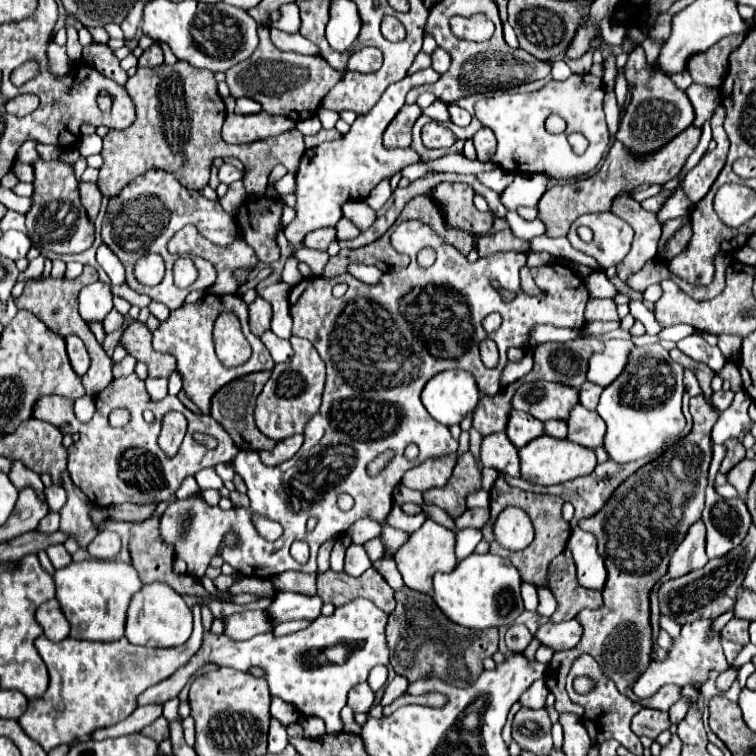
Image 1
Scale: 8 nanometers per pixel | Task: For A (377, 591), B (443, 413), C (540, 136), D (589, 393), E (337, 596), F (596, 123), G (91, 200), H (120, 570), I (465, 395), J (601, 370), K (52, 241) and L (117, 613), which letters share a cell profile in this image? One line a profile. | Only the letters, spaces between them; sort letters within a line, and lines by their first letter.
A E
B I
C F
D
G
H L
J
K

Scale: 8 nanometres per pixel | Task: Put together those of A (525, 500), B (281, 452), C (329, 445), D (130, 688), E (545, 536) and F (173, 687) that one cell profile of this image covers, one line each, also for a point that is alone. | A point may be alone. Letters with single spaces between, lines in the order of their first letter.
A E
B
C
D
F

